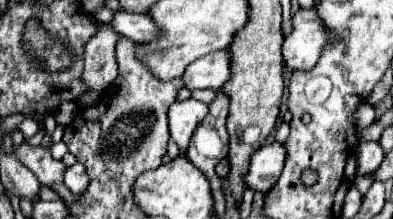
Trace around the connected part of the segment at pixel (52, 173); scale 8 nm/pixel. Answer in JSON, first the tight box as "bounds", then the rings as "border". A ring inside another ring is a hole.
{"bounds":[16,142,66,188],"border":[[[24,142],[16,148],[16,156],[28,170],[34,172],[34,176],[42,182],[42,186],[50,188],[56,182],[64,182],[66,164],[54,160],[48,148],[30,146],[28,142]]]}

